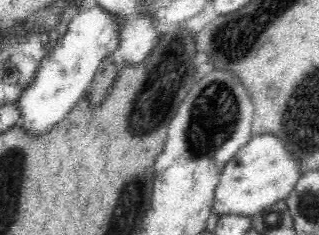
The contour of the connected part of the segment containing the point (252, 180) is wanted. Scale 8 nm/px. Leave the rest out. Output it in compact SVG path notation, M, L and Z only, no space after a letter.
M261 134L253 136L223 166L215 191L213 210L219 216L248 216L286 200L301 178L300 161L290 153L278 136Z

